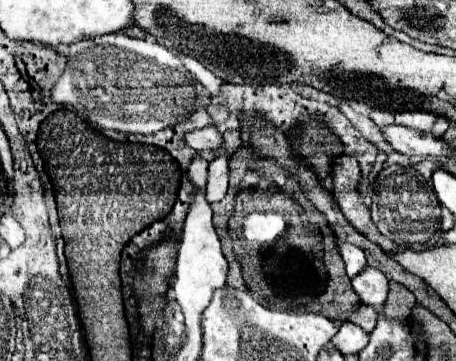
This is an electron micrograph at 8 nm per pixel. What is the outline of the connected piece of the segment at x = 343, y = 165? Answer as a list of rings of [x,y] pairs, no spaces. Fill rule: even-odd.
[[[347,155],[337,157],[331,163],[331,177],[333,177],[331,195],[333,195],[335,203],[339,205],[341,213],[347,217],[347,221],[367,239],[377,243],[383,251],[393,253],[397,249],[397,245],[389,237],[381,235],[379,229],[373,225],[369,207],[365,205],[365,201],[361,199],[361,193],[357,191],[359,181],[361,181],[359,163]]]

